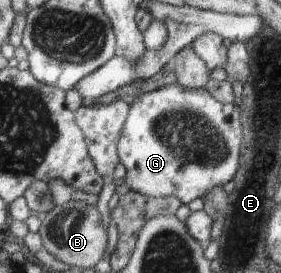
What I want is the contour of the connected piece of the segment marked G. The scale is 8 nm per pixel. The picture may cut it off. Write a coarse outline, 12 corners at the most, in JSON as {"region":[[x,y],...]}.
{"region":[[176,82],[129,105],[126,186],[187,205],[233,180],[237,103]]}

